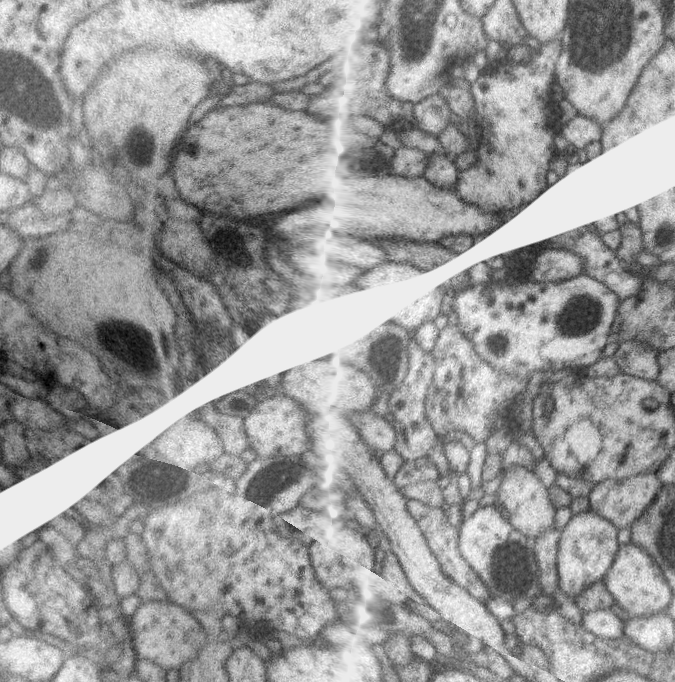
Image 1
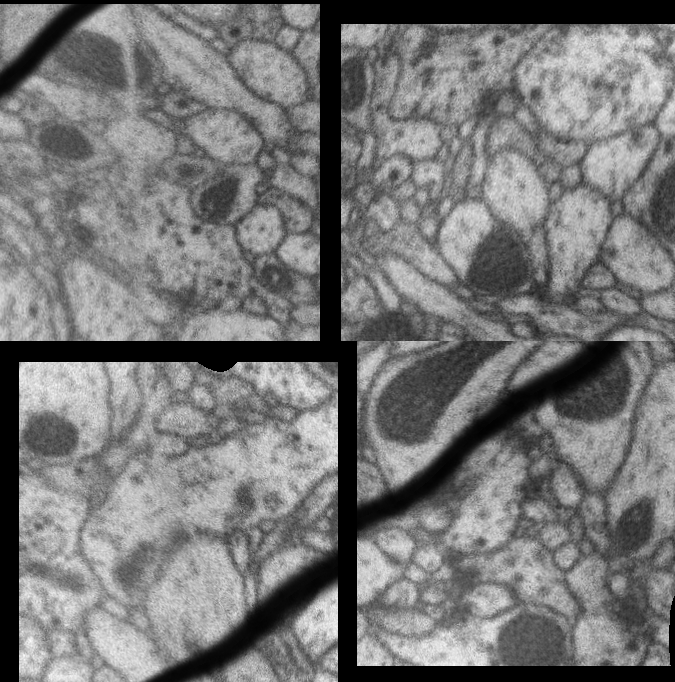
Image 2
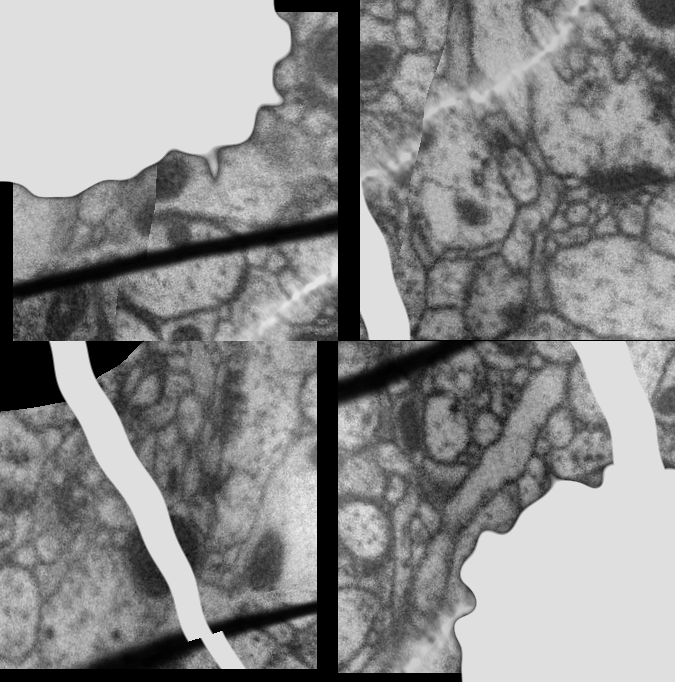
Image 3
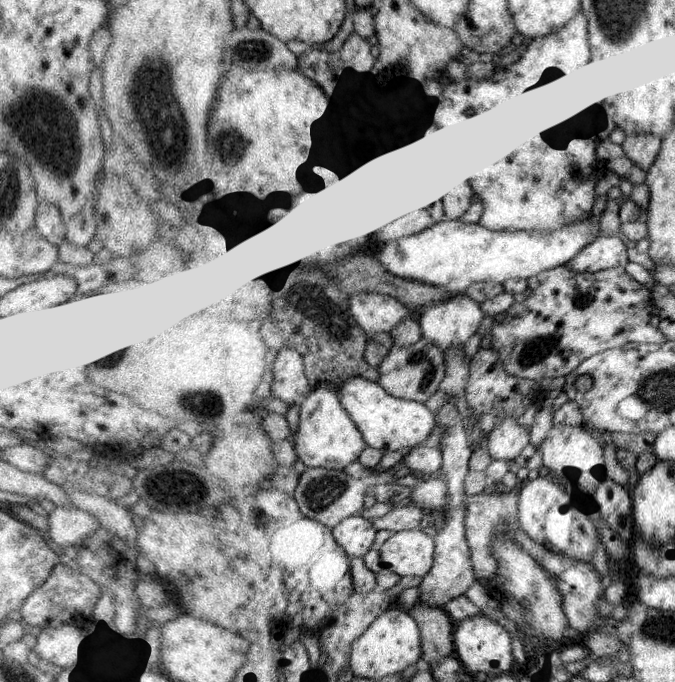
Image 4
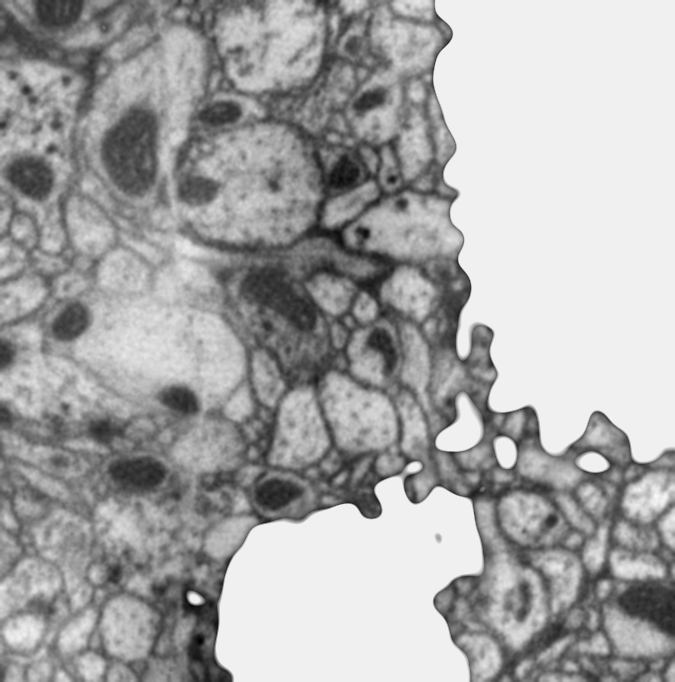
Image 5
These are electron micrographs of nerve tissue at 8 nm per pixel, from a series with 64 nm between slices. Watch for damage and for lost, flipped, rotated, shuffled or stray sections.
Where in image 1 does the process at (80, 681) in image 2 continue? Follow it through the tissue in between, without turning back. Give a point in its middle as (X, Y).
(0, 194)

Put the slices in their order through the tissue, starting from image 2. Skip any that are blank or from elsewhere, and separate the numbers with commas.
2, 1, 3, 4, 5

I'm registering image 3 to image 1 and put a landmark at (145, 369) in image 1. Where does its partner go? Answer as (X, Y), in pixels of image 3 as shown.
(249, 579)

